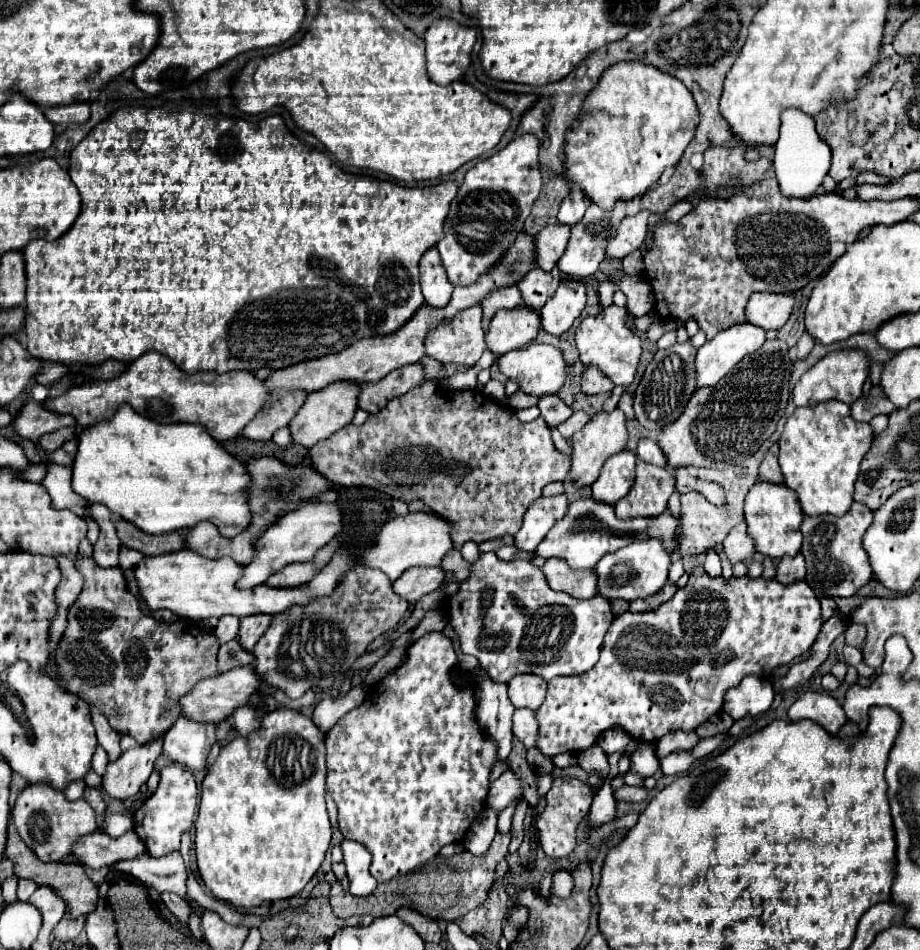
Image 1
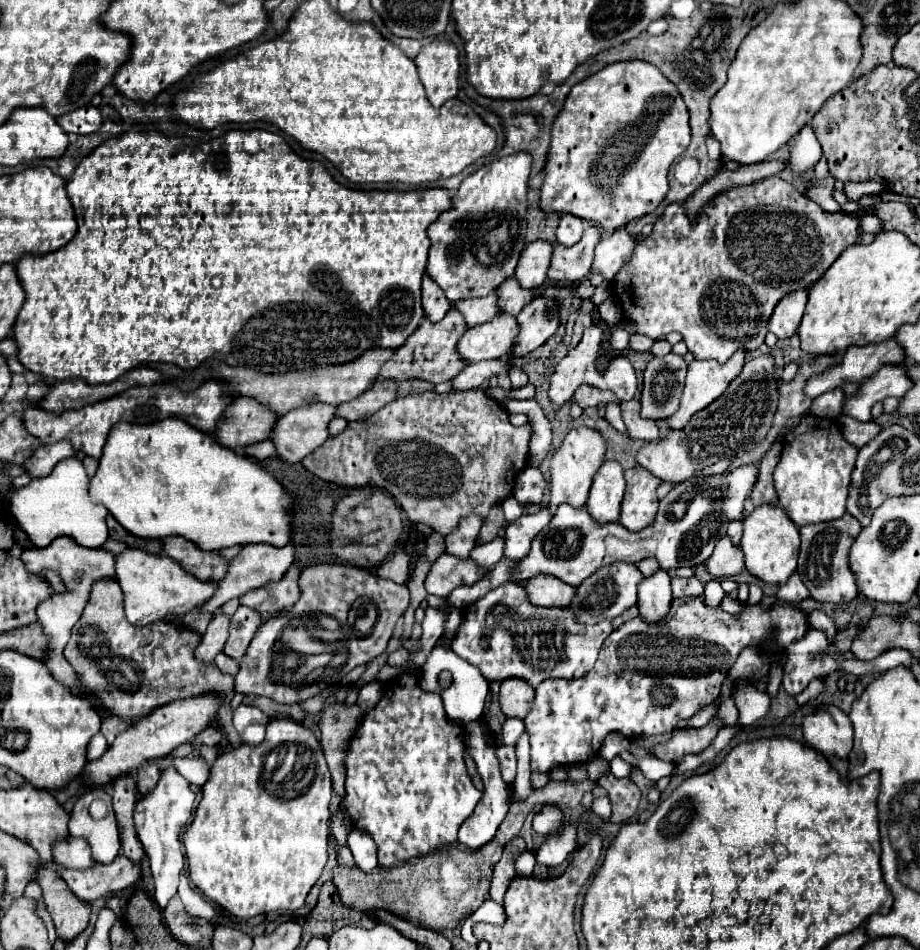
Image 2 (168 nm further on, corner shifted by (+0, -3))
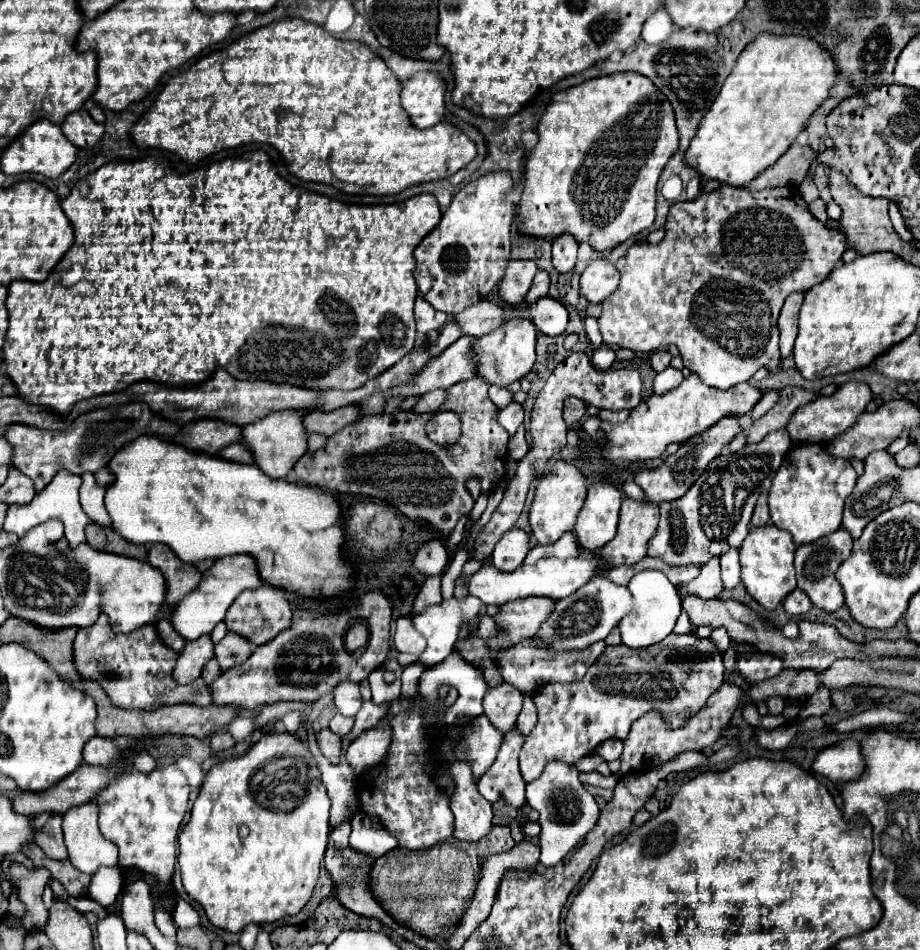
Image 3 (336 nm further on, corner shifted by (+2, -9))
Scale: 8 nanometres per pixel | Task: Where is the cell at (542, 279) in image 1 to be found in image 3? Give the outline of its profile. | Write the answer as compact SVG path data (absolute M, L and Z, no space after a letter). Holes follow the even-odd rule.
M482 299L480 303L466 307L462 313L454 315L454 321L460 323L464 335L482 337L504 323L504 307L498 301Z

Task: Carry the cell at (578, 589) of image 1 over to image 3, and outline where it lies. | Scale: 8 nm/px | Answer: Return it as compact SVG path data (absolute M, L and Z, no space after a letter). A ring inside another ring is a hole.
M526 597L526 599L514 599L500 607L500 611L494 615L498 625L504 629L504 635L488 641L488 647L492 651L492 657L496 657L498 649L516 645L524 637L534 637L540 629L540 625L552 615L556 601L548 597Z

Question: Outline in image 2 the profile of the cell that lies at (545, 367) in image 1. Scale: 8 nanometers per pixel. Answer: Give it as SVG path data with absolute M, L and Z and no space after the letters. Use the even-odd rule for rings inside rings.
M504 359L470 363L470 365L466 365L466 369L462 369L462 373L458 373L458 375L452 379L452 391L476 389L476 387L482 385L484 381L488 381L490 377L496 377L500 371L510 369L510 367L512 367L512 363L510 363L510 361L504 361Z

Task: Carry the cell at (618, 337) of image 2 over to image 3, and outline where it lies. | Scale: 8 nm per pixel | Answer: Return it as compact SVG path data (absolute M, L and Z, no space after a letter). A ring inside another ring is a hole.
M602 345L602 347L594 349L594 353L592 353L592 363L598 371L608 371L614 361L616 361L616 351L608 345Z

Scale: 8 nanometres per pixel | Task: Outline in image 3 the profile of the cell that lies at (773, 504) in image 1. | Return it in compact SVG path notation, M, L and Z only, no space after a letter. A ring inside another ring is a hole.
M776 525L764 527L750 527L748 537L742 541L740 547L740 565L742 565L742 583L746 591L766 609L776 609L776 605L796 589L794 577L794 539L778 529Z

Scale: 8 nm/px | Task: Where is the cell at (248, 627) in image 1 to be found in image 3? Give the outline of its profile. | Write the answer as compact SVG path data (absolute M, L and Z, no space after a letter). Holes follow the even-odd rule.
M226 633L226 637L214 645L214 655L222 667L222 671L244 663L244 659L248 659L248 655L252 655L252 651L256 649L254 643L250 643L250 639L246 639L240 633Z

